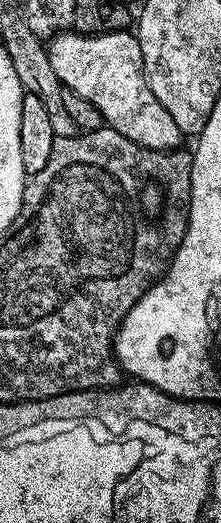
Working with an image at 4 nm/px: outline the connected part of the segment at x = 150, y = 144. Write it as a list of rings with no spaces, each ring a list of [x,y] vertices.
[[[132,30],[102,35],[60,33],[48,40],[47,50],[51,69],[55,69],[55,77],[62,88],[91,101],[91,105],[99,109],[102,120],[123,133],[123,137],[152,151],[175,151],[182,146],[179,125],[175,125],[171,113],[159,105],[155,93],[151,93],[147,85],[143,53]]]

